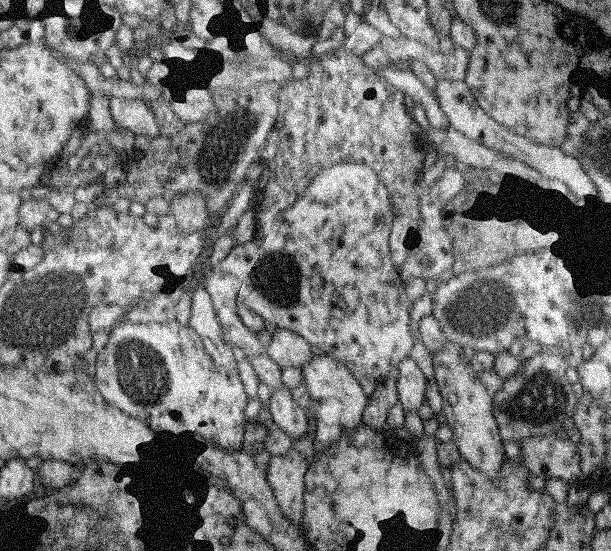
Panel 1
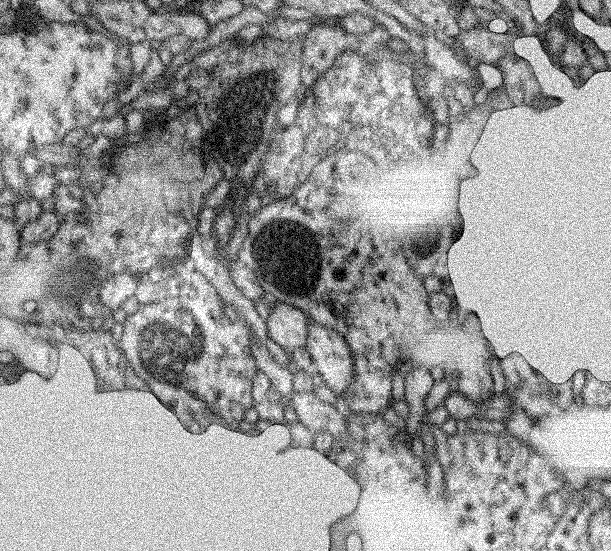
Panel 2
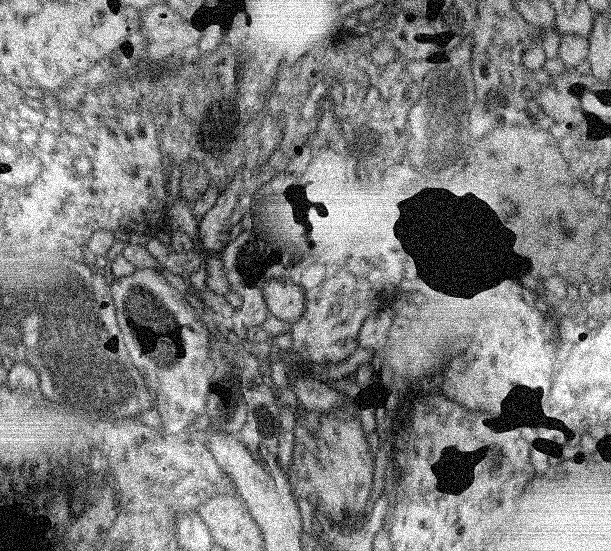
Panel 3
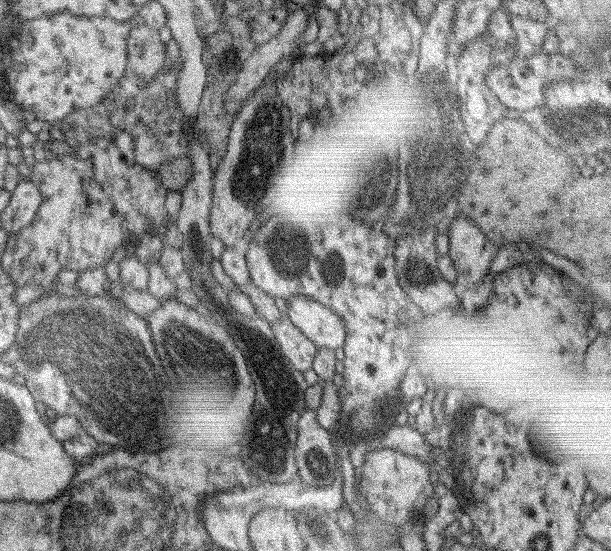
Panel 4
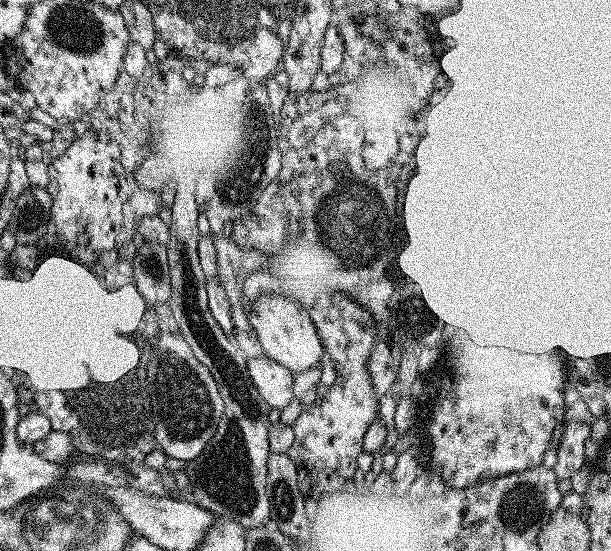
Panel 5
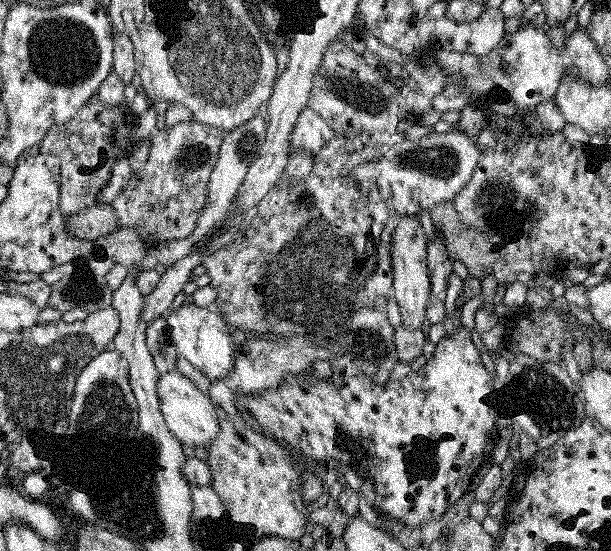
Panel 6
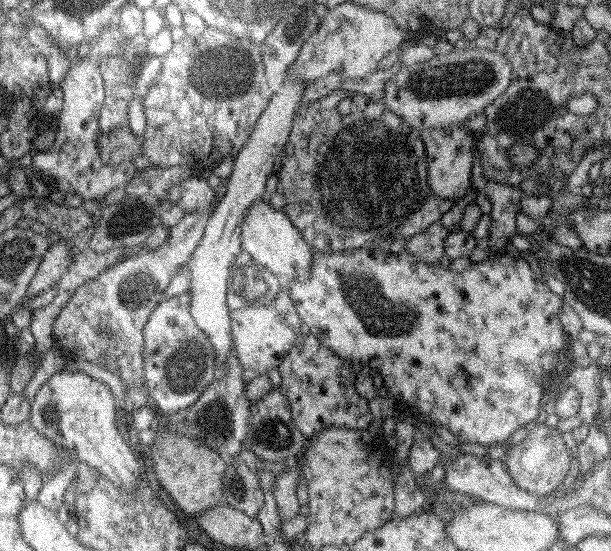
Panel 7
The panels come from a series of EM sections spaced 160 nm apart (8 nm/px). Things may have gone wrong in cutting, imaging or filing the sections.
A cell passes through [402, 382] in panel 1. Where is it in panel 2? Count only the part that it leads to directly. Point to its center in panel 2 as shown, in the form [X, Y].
[418, 383]

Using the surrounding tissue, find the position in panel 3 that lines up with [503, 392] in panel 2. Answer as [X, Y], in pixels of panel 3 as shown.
[477, 356]

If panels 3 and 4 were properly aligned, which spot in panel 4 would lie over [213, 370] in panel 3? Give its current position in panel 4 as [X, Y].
[264, 385]

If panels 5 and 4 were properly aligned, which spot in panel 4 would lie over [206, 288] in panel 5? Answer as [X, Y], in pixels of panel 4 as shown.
[224, 279]

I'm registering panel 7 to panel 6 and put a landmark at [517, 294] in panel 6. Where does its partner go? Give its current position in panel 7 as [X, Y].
[571, 185]

